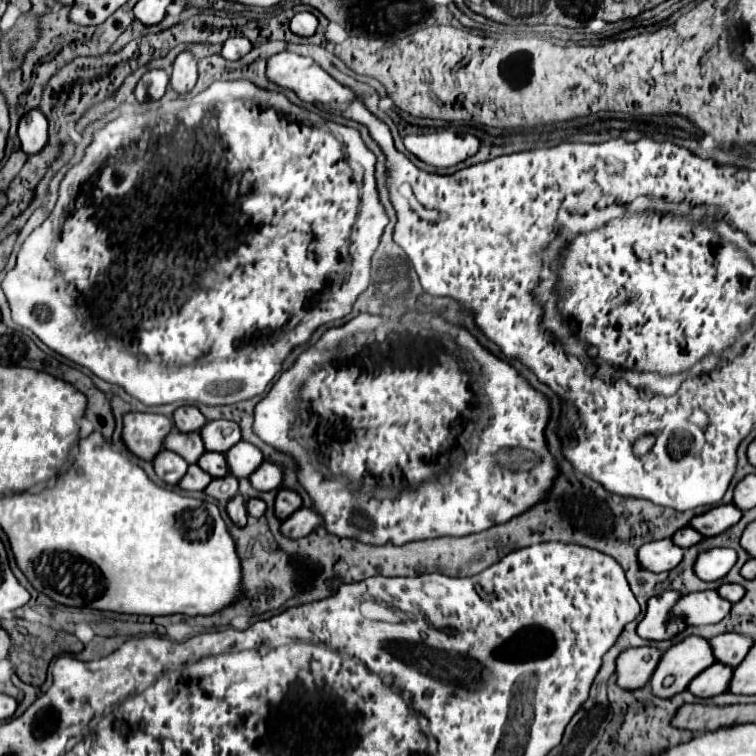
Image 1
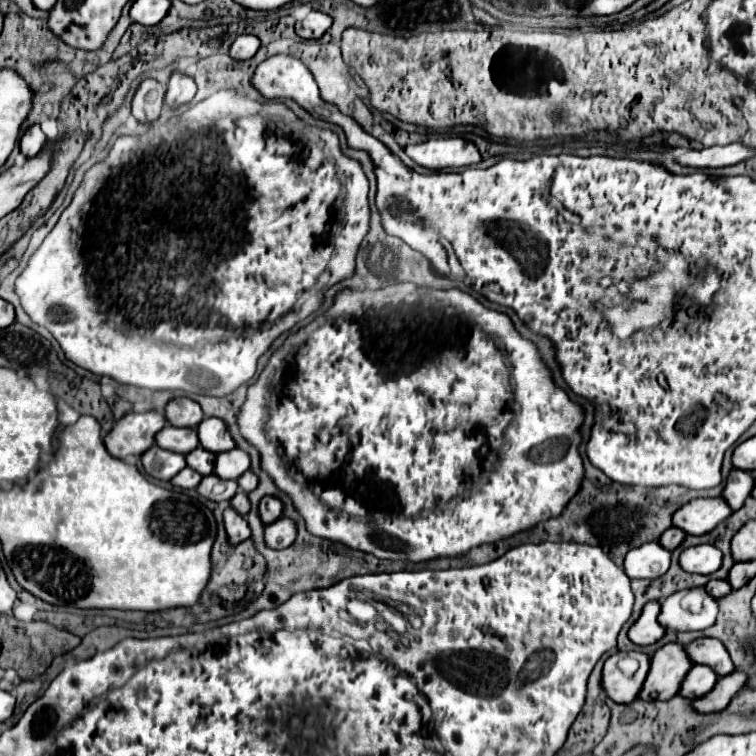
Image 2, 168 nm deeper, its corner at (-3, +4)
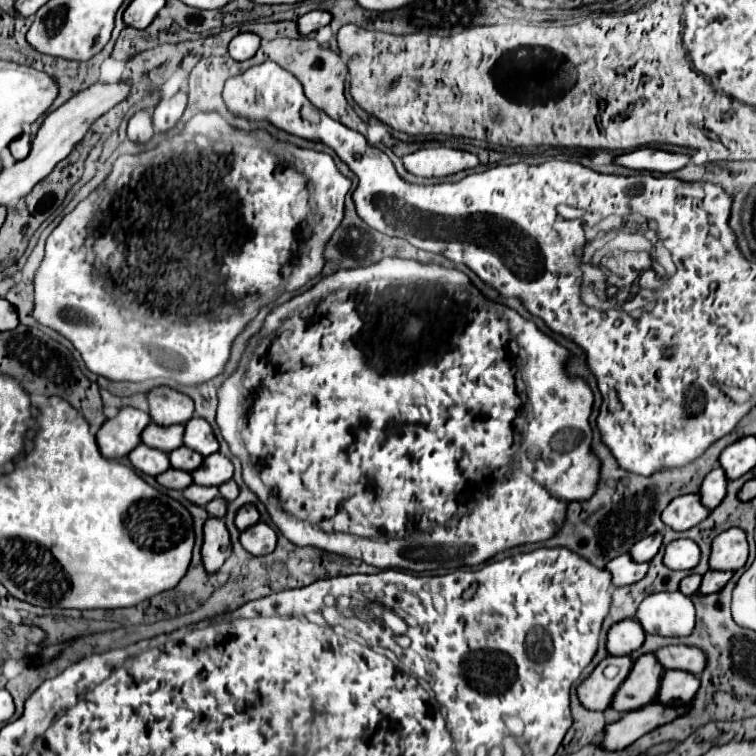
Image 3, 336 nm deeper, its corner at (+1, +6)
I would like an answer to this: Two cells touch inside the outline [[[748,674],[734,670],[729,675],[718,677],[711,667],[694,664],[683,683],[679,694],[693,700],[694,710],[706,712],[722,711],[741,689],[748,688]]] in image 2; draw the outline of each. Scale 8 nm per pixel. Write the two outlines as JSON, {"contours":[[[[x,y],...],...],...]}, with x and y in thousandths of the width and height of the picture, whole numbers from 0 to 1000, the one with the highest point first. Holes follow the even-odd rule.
{"contours":[[[[918,878],[901,903],[898,918],[909,925],[925,925],[943,911],[946,903],[948,903],[948,897],[950,894],[946,888],[940,886],[940,882]]],[[[971,886],[964,893],[950,896],[943,911],[937,914],[935,919],[917,926],[918,939],[931,944],[934,942],[955,940],[972,919],[978,918],[980,911],[989,910],[989,892]]]]}

